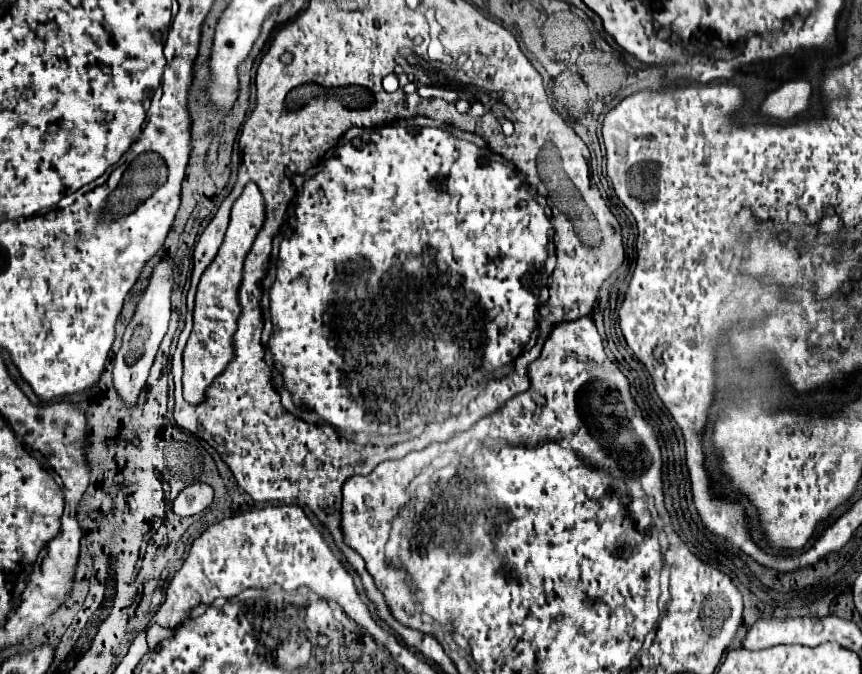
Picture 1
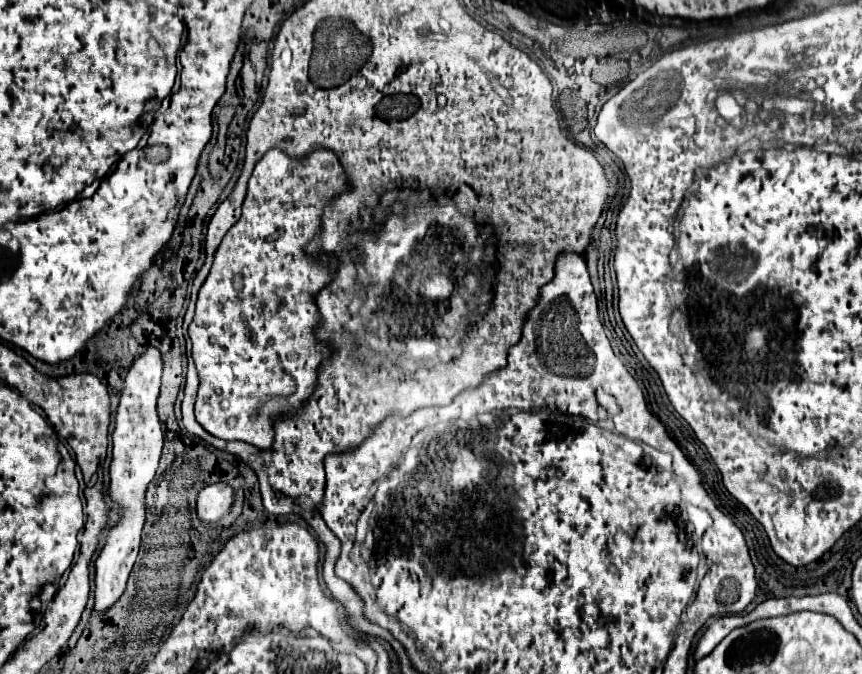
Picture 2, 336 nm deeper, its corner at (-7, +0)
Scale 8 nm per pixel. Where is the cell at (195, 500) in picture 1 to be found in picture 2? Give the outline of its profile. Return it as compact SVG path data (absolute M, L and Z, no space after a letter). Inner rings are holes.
M227 483L207 485L197 495L197 517L203 523L215 523L231 509L233 501L235 493Z

